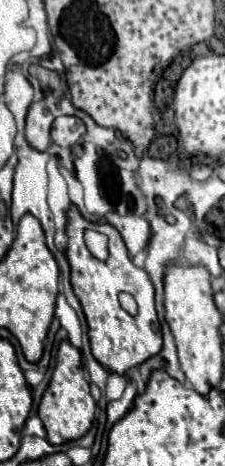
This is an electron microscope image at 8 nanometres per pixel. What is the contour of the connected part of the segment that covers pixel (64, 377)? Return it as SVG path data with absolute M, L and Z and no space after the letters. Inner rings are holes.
M62 341L56 357L56 367L50 379L48 389L42 395L42 401L38 405L38 415L44 423L44 429L48 433L48 441L52 445L62 445L66 441L82 437L94 421L94 411L96 411L96 401L90 395L90 385L84 379L84 367L82 367L82 357L80 351L70 343Z

